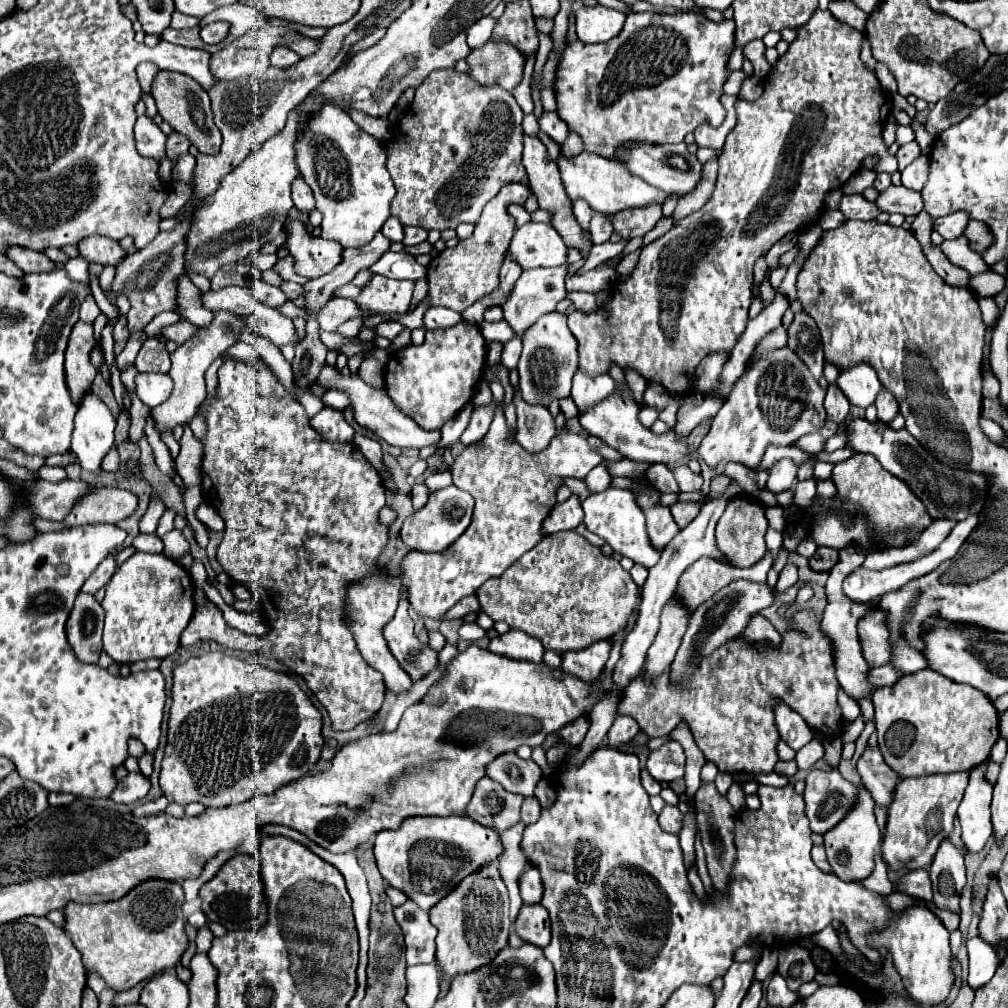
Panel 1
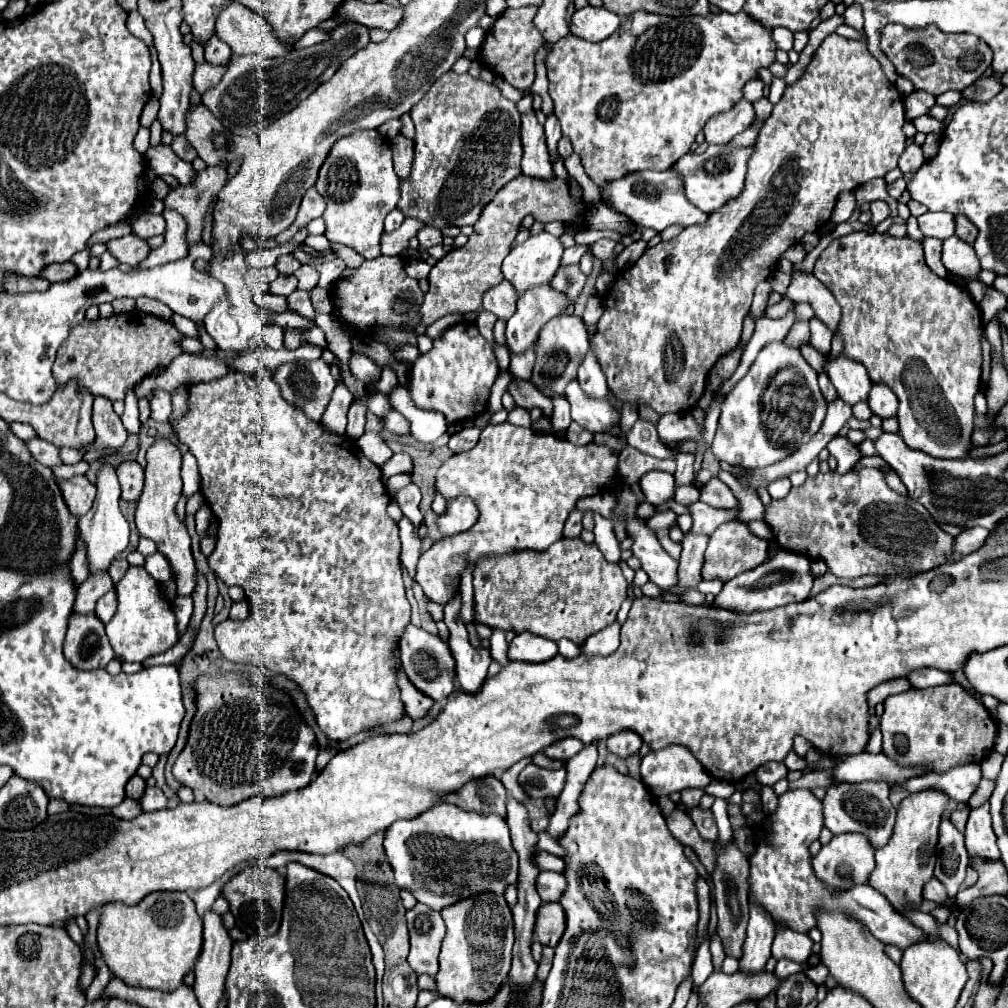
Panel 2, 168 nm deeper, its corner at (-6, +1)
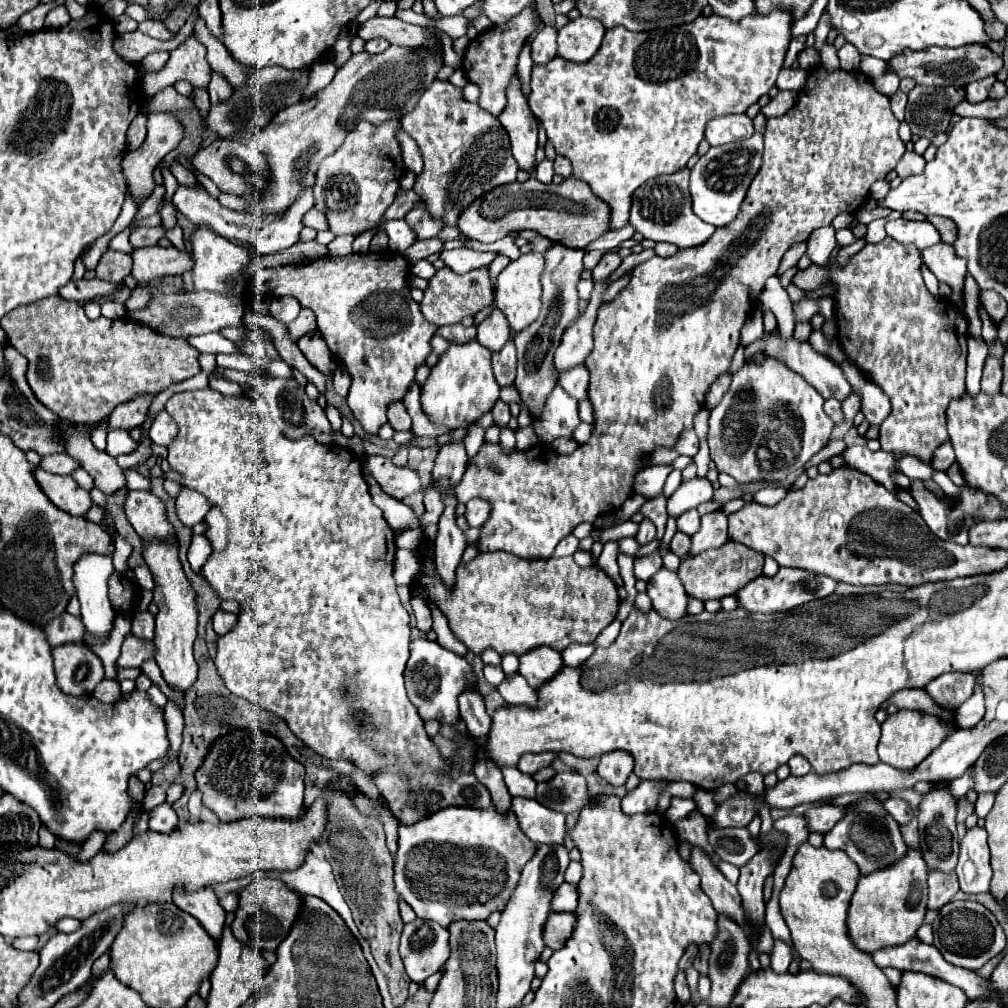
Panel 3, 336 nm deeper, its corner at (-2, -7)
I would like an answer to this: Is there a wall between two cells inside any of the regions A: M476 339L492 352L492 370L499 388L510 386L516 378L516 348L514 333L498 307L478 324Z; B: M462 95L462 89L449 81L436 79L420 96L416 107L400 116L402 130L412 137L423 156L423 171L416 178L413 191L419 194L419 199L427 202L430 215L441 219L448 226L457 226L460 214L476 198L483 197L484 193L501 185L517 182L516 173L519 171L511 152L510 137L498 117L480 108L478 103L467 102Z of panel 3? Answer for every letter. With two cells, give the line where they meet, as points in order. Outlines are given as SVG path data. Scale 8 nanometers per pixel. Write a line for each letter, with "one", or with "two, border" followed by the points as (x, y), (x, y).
A: two, border (511, 333), (508, 341), (498, 351), (492, 353)
B: one

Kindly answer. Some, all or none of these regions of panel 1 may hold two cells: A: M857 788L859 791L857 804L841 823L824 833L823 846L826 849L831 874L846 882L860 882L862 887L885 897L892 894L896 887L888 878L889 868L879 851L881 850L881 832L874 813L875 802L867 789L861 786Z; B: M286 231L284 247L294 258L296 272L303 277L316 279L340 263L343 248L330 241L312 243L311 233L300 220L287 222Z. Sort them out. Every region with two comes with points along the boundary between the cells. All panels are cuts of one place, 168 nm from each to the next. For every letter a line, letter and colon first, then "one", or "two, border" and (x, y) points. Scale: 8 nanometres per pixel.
A: two, border (879, 851), (873, 857), (873, 869), (866, 878), (859, 881)
B: one

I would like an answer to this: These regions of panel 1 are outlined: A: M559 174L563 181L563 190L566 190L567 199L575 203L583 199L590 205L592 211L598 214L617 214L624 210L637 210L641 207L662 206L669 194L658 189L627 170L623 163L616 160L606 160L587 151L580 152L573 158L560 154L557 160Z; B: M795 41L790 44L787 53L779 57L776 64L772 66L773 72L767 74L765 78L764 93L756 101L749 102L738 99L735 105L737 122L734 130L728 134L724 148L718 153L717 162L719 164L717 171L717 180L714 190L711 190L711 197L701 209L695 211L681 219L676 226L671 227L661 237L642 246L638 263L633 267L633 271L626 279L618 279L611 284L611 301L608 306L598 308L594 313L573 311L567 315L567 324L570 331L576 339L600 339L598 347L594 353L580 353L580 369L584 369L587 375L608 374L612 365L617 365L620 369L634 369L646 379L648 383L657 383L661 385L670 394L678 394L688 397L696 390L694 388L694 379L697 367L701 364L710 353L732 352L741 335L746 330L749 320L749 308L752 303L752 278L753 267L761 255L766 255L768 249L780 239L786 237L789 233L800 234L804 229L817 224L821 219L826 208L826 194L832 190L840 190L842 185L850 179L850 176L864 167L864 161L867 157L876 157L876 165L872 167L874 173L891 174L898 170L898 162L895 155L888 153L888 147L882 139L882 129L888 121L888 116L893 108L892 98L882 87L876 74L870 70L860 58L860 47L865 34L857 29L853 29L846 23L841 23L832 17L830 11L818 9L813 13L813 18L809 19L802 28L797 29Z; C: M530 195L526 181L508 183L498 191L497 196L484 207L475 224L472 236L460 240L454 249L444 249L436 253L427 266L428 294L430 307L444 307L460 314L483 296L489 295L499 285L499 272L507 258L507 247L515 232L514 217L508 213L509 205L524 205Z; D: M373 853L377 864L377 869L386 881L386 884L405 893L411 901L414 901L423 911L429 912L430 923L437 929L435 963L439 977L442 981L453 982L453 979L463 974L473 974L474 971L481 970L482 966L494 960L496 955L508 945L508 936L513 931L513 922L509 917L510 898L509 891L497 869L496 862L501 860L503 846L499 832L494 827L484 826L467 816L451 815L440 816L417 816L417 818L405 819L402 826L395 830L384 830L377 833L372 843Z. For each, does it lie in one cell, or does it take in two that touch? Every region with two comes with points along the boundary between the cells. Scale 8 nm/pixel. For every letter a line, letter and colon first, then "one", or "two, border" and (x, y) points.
A: one
B: one
C: one
D: two, border (495, 863), (484, 866), (475, 873), (468, 874), (428, 911)

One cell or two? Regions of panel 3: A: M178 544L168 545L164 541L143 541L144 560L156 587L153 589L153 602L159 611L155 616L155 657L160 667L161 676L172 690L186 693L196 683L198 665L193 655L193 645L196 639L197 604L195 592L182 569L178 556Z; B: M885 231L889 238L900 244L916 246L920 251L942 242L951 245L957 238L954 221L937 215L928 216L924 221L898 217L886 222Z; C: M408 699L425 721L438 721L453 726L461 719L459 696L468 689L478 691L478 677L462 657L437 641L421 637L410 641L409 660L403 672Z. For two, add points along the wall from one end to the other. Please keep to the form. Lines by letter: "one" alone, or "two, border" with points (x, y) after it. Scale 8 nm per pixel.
A: one
B: two, border (926, 220), (939, 233), (942, 241)
C: one

